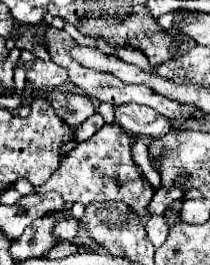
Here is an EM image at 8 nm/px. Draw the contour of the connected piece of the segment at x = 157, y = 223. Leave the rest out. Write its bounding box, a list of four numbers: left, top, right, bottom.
[145,215,169,247]

